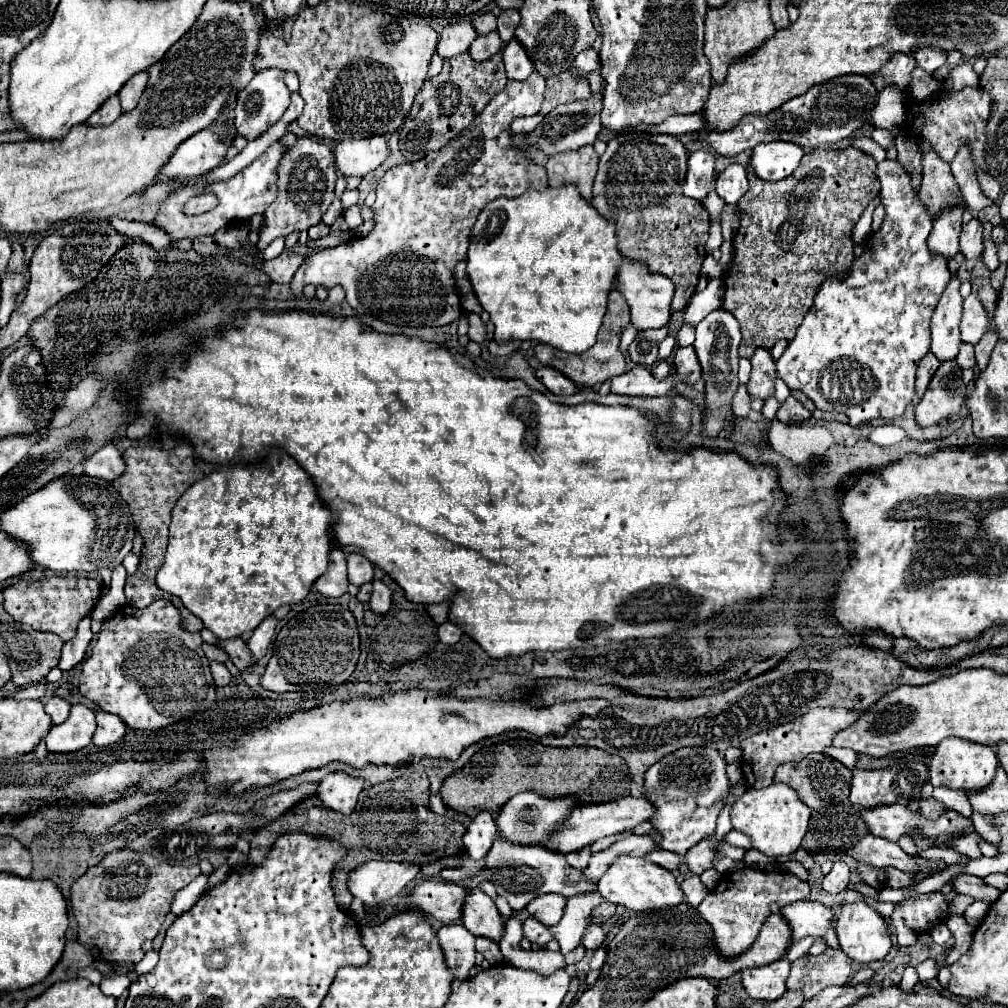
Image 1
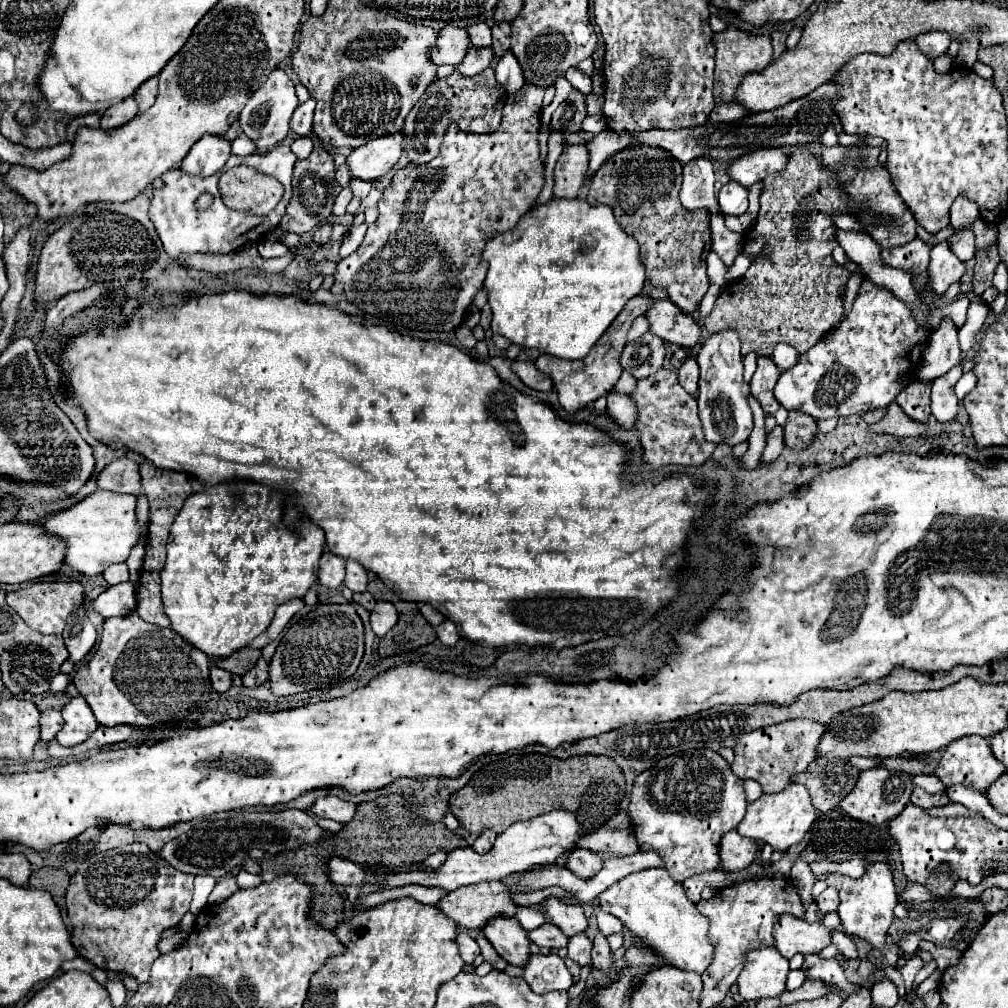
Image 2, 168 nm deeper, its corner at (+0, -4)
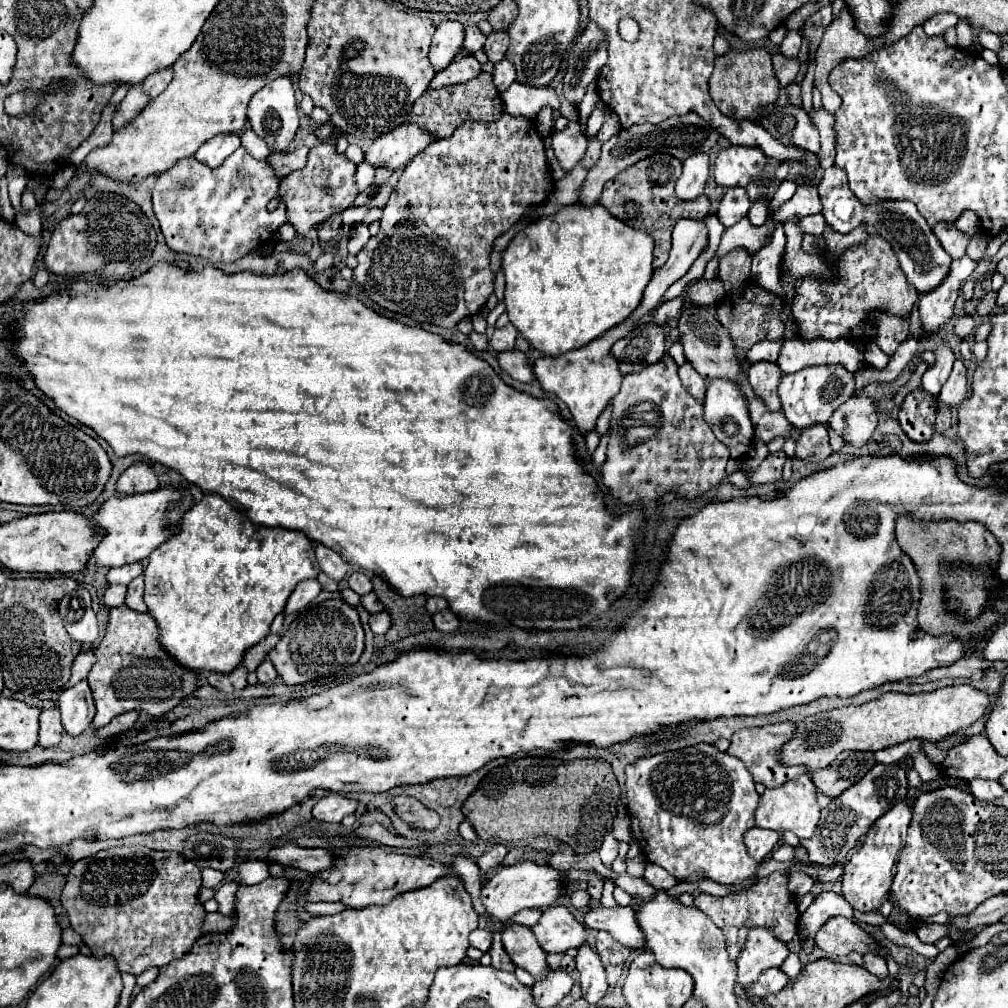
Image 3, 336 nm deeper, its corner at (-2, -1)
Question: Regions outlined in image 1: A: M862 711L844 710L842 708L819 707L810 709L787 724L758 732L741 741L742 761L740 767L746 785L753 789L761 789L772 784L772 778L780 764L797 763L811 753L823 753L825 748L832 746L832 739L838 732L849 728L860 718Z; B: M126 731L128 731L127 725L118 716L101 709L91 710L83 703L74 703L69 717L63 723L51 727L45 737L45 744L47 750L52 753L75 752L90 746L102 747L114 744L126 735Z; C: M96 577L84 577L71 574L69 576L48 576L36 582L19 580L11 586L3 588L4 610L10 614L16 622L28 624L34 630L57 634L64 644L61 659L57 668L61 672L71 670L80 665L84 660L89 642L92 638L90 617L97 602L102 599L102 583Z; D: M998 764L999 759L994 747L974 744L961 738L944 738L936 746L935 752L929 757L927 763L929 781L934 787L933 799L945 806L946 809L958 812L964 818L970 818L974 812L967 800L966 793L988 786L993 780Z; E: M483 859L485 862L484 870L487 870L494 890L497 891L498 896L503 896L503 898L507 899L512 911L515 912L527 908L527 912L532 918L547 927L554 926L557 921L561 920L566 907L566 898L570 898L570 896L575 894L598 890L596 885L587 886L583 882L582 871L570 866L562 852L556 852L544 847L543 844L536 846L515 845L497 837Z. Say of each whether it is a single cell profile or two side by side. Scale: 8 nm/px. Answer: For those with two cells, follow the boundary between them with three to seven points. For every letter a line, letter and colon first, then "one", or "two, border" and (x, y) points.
A: one
B: two, border (96, 711), (95, 728), (91, 739), (92, 745)
C: two, border (89, 617), (86, 616), (77, 625), (74, 635), (64, 642)
D: two, border (934, 787), (946, 786), (952, 789), (963, 789), (966, 792)
E: two, border (565, 898), (556, 892), (550, 892), (537, 895), (526, 907)

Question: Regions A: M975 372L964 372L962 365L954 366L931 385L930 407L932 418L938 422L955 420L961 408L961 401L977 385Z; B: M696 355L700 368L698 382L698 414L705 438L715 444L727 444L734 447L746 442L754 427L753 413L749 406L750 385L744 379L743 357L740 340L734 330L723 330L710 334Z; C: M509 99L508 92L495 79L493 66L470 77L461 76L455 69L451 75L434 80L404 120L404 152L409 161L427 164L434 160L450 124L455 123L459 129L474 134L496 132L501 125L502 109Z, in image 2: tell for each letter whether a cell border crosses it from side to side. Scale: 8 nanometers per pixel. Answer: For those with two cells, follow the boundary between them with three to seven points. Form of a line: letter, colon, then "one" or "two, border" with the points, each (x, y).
A: two, border (964, 372), (953, 387), (956, 397), (960, 402)
B: one
C: one

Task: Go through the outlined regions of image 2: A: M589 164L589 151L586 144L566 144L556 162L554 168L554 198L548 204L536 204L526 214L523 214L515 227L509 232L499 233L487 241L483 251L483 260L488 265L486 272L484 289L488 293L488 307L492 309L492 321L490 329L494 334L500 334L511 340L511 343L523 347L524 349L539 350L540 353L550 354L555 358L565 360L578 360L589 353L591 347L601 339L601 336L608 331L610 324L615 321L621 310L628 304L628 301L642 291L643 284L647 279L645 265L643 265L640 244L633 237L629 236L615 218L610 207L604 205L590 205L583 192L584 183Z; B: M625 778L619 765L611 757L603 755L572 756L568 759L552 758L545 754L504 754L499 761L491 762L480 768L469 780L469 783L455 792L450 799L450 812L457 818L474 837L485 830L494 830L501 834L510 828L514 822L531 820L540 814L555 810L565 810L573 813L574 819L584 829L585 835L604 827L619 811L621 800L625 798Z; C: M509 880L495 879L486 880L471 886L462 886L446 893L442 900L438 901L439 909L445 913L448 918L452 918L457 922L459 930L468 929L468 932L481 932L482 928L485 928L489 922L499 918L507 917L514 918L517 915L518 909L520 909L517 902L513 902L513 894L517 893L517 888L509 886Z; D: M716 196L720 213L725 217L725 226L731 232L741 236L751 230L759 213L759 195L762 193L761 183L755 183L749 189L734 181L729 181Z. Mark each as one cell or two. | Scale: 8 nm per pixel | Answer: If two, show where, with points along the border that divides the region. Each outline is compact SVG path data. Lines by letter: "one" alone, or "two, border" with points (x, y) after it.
A: two, border (581, 195), (572, 198), (554, 197)
B: one
C: one
D: two, border (748, 189), (746, 195), (747, 208), (740, 215), (724, 216)

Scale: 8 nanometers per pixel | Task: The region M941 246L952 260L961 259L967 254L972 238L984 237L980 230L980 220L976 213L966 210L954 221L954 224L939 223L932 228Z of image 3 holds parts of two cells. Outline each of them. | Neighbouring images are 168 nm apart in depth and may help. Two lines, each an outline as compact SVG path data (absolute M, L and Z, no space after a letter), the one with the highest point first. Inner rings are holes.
M966 210L961 212L961 216L954 221L954 226L967 234L974 234L980 230L980 220L976 213Z
M945 223L935 225L932 230L952 260L961 259L961 257L967 254L968 246L972 238L981 238L985 235L983 230L978 230L974 234L967 234L959 231L954 224Z

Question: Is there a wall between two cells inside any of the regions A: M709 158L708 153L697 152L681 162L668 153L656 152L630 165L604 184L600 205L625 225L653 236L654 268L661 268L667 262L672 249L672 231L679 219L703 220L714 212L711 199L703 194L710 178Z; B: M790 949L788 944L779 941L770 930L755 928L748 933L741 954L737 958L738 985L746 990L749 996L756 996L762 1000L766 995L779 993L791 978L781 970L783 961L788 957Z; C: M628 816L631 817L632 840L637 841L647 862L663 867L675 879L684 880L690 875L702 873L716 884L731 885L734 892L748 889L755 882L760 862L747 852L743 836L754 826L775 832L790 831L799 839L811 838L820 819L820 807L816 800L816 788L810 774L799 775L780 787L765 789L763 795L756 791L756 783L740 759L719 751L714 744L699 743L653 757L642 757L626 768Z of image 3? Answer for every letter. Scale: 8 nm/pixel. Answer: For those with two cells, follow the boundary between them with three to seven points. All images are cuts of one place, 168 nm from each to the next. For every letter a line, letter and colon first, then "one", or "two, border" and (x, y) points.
A: two, border (682, 162), (681, 171), (674, 185), (675, 195), (683, 200), (703, 195)
B: two, border (779, 968), (767, 968), (745, 989)
C: two, border (760, 795), (753, 813), (755, 825)

